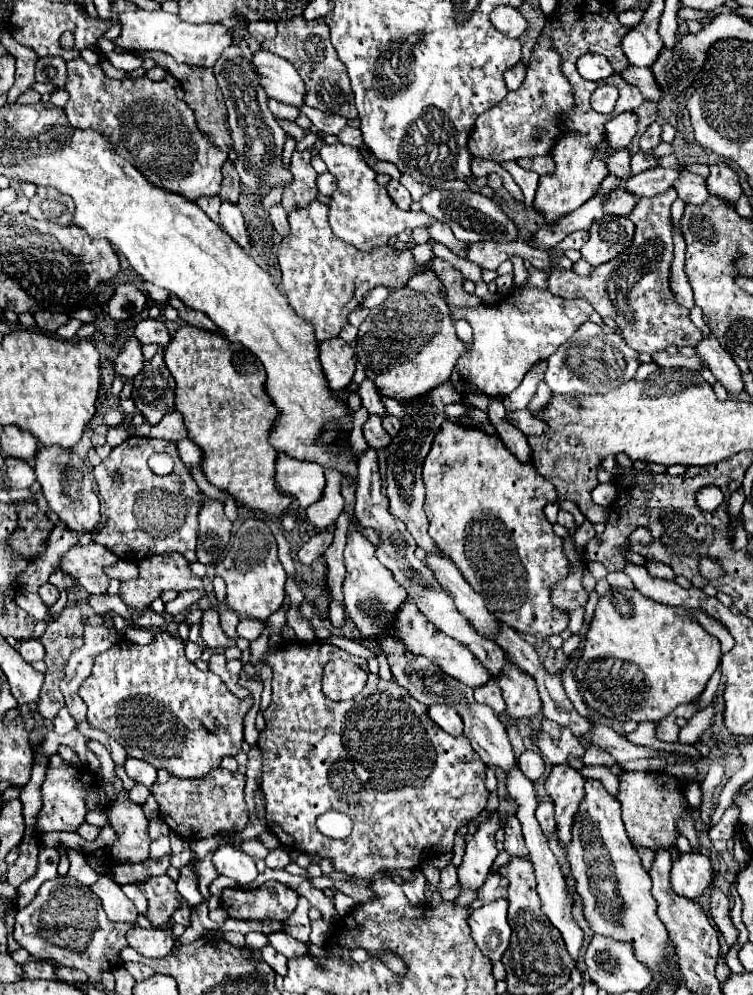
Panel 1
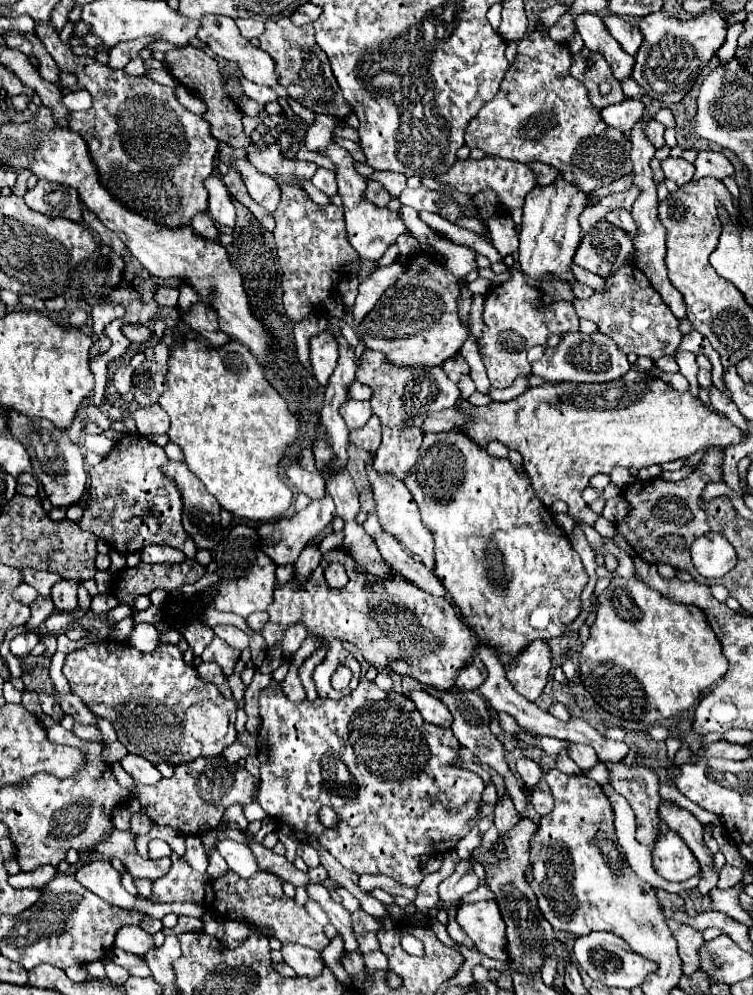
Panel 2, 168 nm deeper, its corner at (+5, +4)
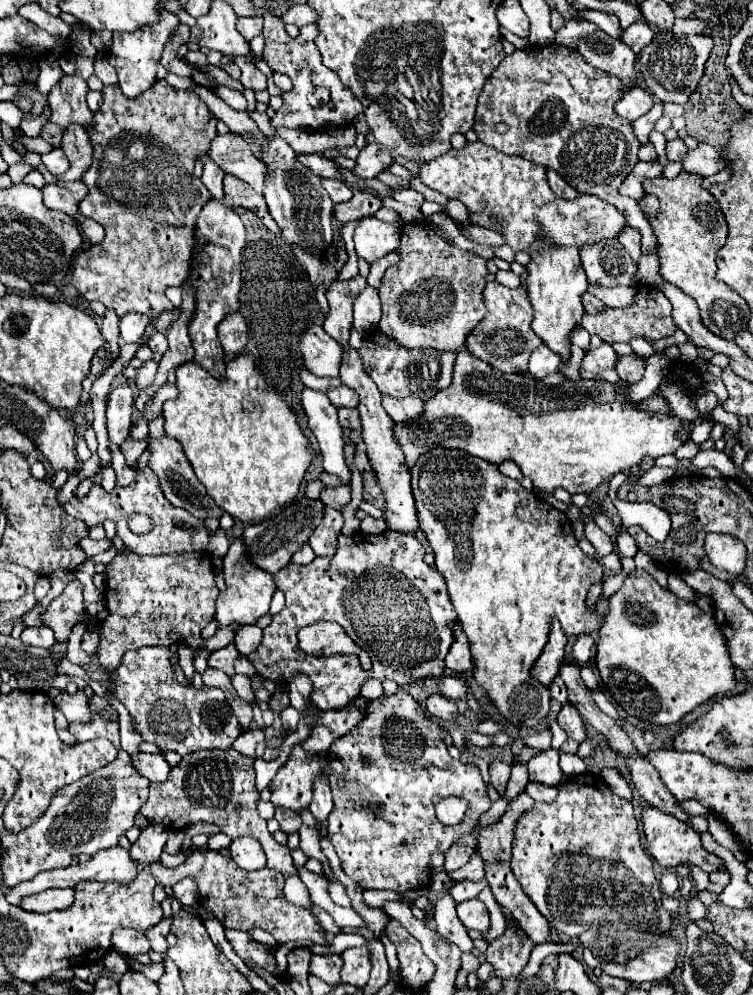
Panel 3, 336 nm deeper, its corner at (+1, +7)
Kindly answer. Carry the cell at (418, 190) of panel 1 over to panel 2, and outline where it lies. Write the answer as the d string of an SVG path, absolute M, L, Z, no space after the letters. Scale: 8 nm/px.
M381 171L381 173L373 173L371 175L371 179L375 179L375 181L379 181L387 191L389 191L389 195L391 197L399 197L401 195L401 191L405 189L405 175L401 175L401 173L393 173L393 171Z

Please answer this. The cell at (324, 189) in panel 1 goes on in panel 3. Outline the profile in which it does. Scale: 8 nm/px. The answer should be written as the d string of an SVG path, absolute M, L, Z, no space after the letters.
M323 178L321 184L323 184L323 188L329 192L329 196L331 196L331 200L333 200L335 204L347 202L347 200L353 196L353 190L351 190L345 182L341 182L341 180L335 180L335 178Z

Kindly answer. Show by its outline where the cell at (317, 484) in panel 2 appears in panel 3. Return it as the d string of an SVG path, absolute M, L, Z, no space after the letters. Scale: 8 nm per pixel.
M325 486L321 492L321 502L335 510L341 510L345 504L349 504L349 500L351 500L349 486L337 486L337 488Z

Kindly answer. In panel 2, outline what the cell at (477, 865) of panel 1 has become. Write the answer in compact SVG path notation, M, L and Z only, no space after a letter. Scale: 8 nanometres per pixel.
M461 861L453 875L449 875L441 885L439 885L439 897L445 905L461 899L465 893L473 891L479 887L479 877L473 873L473 865L469 861Z

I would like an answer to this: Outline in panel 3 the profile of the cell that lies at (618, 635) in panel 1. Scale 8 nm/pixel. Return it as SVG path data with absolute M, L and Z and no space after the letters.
M633 570L623 586L609 598L609 610L605 614L605 620L603 620L603 626L599 628L599 644L597 644L597 668L599 668L599 676L601 676L601 682L603 686L607 686L611 698L615 700L615 704L621 704L623 710L637 718L637 720L643 720L643 722L651 722L651 724L673 724L673 722L679 722L685 714L689 714L691 710L695 710L699 704L707 702L709 698L713 696L719 696L719 694L725 694L729 692L733 686L735 686L735 666L729 658L729 652L725 648L725 638L721 634L721 630L717 628L713 616L709 616L707 612L703 612L699 606L687 602L687 600L681 600L677 598L671 590L659 586L647 572L643 570Z

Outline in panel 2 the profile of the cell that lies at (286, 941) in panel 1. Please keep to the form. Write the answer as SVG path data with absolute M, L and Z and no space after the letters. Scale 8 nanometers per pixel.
M283 943L281 953L285 957L285 963L291 965L299 977L315 977L325 967L321 955L309 947Z

